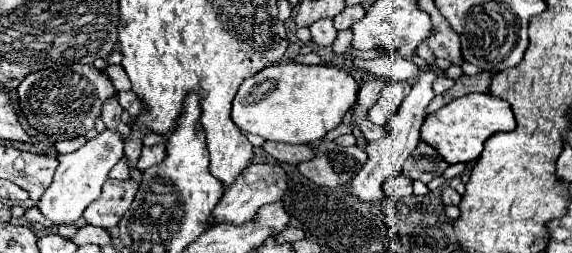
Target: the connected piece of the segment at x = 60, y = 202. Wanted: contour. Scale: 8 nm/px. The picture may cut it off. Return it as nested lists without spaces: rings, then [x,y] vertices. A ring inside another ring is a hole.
[[[105,129],[95,139],[87,141],[81,149],[67,155],[57,155],[57,171],[51,187],[43,193],[39,199],[39,211],[55,225],[71,225],[75,223],[87,205],[95,201],[101,195],[101,187],[107,181],[109,171],[117,165],[117,161],[123,157],[123,137],[117,131]]]

